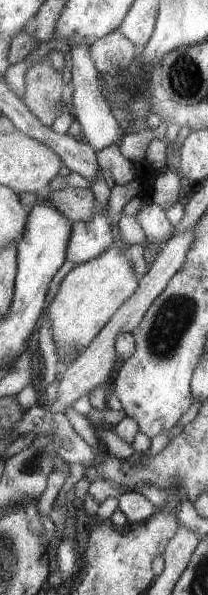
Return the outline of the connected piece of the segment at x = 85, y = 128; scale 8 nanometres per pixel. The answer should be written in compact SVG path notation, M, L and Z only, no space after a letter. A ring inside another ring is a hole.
M75 45L70 48L72 69L70 70L70 77L74 84L74 91L72 95L73 114L74 118L80 122L81 132L86 138L86 142L90 143L96 150L106 148L112 145L117 147L122 146L127 132L123 129L118 120L112 114L112 108L101 90L100 72L96 68L92 57L90 56L91 46Z

